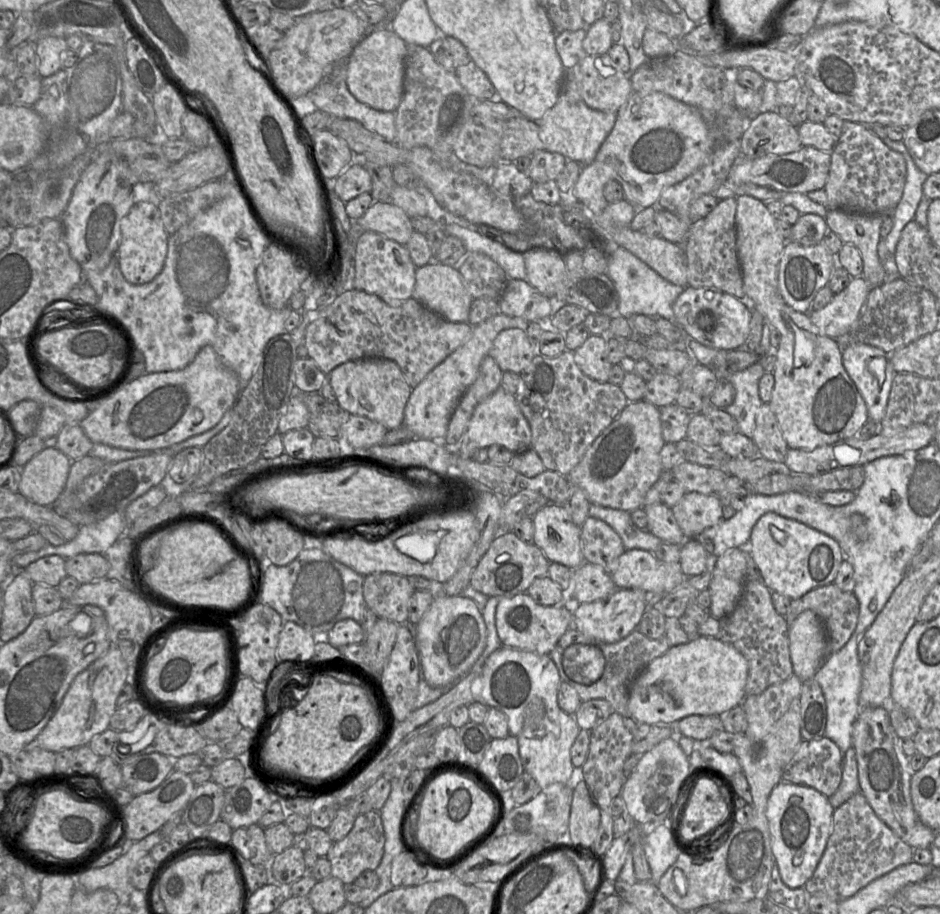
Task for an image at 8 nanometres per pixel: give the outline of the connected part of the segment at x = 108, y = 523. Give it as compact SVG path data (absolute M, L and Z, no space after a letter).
M124 511L115 512L97 523L79 527L77 536L65 544L59 546L47 544L39 551L15 556L10 563L26 568L32 562L48 555L59 555L69 559L78 554L104 553L126 529Z

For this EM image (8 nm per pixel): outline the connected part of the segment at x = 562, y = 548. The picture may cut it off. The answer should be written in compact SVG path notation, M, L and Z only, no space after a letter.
M549 503L532 517L534 536L532 542L539 547L546 558L552 563L556 562L570 569L576 569L584 562L580 546L580 527L575 525L565 505Z

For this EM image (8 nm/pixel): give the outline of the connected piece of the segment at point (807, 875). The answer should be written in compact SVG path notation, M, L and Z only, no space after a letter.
M781 781L772 790L766 808L771 847L781 879L789 888L803 888L813 876L832 832L834 810L828 797L808 786Z

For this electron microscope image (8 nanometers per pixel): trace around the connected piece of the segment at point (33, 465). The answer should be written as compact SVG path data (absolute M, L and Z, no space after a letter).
M44 448L21 468L18 493L39 506L52 507L64 490L71 463L57 448Z

